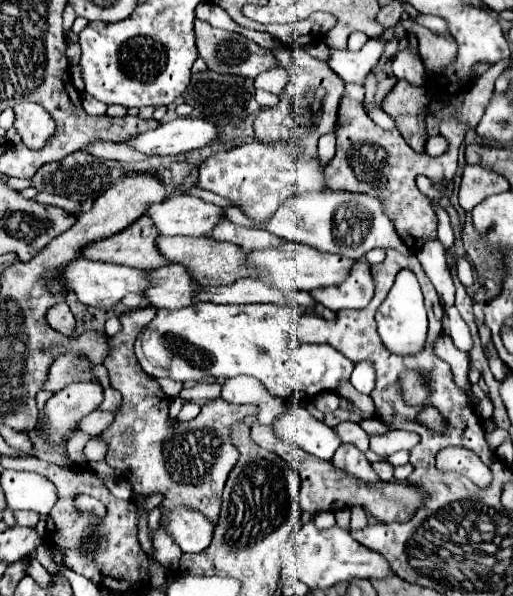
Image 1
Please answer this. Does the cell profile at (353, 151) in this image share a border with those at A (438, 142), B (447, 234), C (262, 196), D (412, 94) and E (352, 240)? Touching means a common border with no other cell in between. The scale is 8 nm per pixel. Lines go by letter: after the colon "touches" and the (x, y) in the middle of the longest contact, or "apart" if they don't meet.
A: touches (440, 154)
B: touches (436, 216)
C: touches (325, 177)
D: touches (407, 143)
E: touches (384, 211)

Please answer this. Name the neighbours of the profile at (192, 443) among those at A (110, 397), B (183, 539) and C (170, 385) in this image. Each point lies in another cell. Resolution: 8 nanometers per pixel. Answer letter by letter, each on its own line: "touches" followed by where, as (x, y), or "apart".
A: touches (120, 395)
B: touches (193, 510)
C: touches (161, 388)

